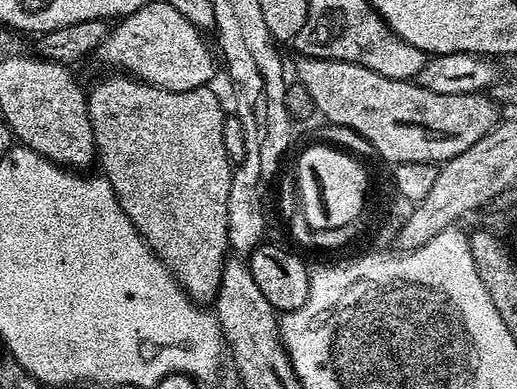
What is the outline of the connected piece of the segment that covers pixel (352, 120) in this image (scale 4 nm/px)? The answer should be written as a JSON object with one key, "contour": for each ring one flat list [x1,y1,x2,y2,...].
{"contour":[[297,55,294,70,297,83,302,84,314,100,316,112,323,115,331,125,348,127,366,138,375,147,377,155,395,166,402,162,426,162,441,164,464,153,481,140,499,123,499,109,495,101,485,93,436,94,432,90,409,80,386,78,357,63,332,59,314,59]]}

